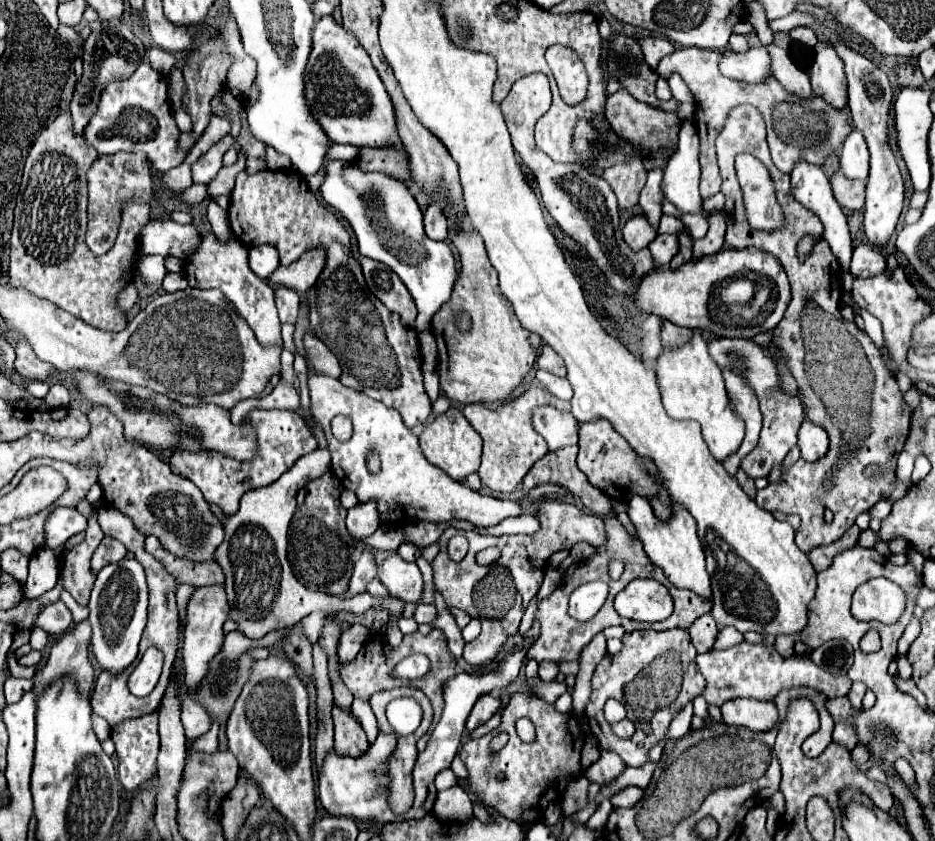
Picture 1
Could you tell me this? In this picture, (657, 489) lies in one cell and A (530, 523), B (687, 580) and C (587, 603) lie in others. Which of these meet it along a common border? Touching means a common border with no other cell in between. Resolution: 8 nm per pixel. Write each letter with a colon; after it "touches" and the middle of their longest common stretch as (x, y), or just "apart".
A: apart
B: touches (652, 507)
C: apart

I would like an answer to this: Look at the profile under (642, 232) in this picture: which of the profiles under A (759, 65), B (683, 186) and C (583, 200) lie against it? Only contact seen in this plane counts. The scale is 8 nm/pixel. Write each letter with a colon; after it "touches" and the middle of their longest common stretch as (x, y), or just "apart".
A: apart
B: apart
C: touches (628, 246)

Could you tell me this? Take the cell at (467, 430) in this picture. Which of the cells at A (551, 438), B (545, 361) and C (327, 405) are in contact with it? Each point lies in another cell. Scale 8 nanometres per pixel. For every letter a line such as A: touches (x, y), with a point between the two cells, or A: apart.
A: apart
B: apart
C: touches (435, 464)

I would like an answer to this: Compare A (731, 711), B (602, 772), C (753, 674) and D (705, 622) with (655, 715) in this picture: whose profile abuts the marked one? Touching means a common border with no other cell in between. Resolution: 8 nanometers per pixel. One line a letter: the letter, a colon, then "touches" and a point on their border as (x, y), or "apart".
A: apart
B: touches (616, 753)
C: touches (701, 673)
D: touches (691, 641)

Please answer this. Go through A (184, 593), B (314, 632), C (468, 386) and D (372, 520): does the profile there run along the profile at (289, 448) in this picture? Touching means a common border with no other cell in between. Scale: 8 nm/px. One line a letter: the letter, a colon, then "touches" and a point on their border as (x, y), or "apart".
A: apart
B: apart
C: apart
D: apart

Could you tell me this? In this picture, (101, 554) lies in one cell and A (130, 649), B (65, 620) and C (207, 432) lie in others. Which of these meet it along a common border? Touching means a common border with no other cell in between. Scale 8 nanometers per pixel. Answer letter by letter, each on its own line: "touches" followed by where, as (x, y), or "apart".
A: touches (111, 562)
B: apart
C: apart

